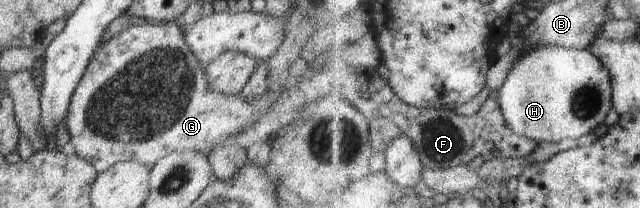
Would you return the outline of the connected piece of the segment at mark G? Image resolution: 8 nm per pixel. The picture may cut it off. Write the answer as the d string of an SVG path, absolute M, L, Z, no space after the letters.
M148 21L145 25L129 26L128 29L124 29L119 35L105 41L105 43L101 42L100 47L95 51L87 67L86 73L83 75L81 82L77 85L71 97L68 113L66 114L65 121L68 128L69 141L75 145L75 154L87 159L89 163L94 165L94 169L98 173L102 173L115 163L128 160L134 160L142 165L152 167L159 159L174 152L194 150L195 152L207 155L215 147L223 145L223 143L232 139L238 132L245 130L250 124L256 122L276 102L277 98L271 96L268 91L257 100L245 100L240 94L227 96L213 92L208 87L204 69L205 67L197 62L197 59L195 59L187 43L184 41L184 32L174 22L151 23Z

